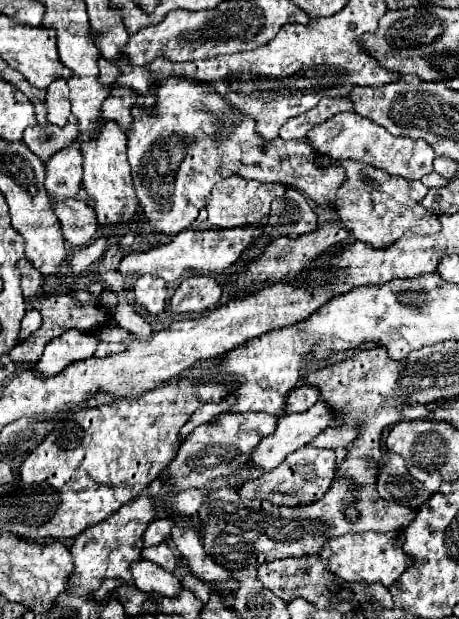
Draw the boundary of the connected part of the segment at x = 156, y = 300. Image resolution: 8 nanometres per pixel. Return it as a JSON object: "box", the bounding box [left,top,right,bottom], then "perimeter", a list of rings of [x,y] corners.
{"box":[134,276,166,314],"perimeter":[[[140,276],[134,284],[136,302],[150,314],[160,314],[166,308],[166,282],[156,276]]]}

